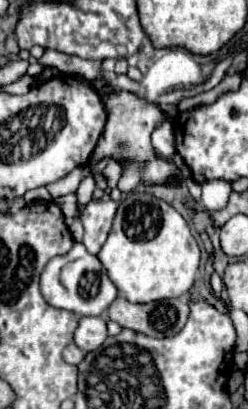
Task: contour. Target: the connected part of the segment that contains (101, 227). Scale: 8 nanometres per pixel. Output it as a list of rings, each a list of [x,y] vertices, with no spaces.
[[[93,200],[85,206],[81,216],[81,222],[85,226],[83,244],[91,254],[99,254],[103,242],[107,240],[107,234],[115,218],[115,210],[117,210],[115,200],[105,200],[105,202]]]

